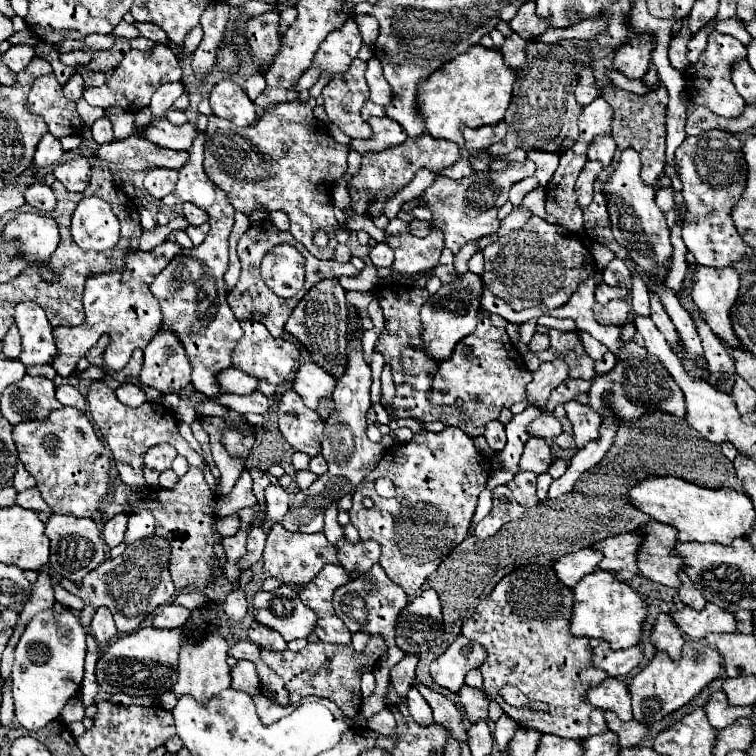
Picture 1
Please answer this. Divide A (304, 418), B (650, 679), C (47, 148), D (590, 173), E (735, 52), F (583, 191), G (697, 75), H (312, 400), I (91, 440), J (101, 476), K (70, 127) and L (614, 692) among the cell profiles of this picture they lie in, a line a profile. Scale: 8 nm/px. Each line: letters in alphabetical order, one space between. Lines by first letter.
A
B
C
D F
E G
H
I J
K
L

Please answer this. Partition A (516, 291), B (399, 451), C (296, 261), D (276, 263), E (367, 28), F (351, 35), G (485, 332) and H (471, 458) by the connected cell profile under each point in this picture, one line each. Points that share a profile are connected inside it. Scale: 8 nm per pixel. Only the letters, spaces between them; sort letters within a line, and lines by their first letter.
A
B H
C D
E
F
G

